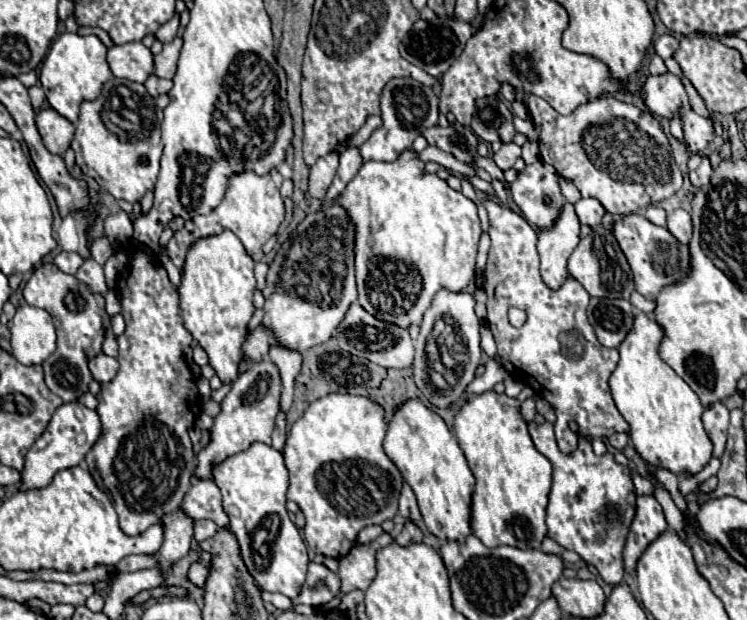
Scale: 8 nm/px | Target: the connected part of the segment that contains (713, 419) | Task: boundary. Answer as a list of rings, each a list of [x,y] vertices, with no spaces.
[[[715,403],[703,413],[703,425],[707,435],[713,441],[713,457],[721,457],[725,451],[727,441],[727,425],[729,425],[729,411],[723,403]]]

